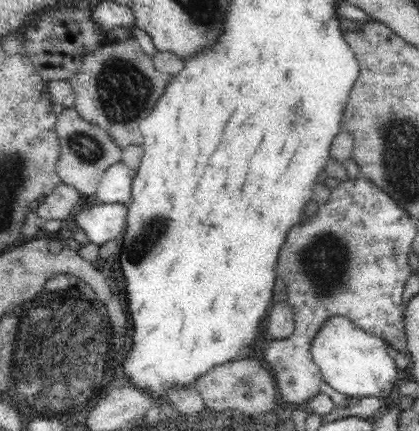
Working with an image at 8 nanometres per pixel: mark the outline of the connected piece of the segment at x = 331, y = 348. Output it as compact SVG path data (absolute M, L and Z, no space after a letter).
M333 316L325 322L311 344L312 359L320 368L322 380L333 390L351 398L377 398L391 403L400 385L399 369L386 343L357 328L348 318Z

